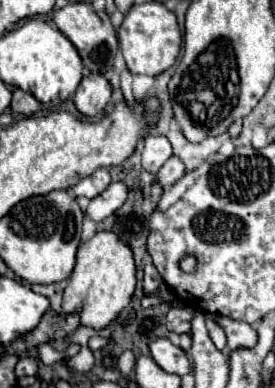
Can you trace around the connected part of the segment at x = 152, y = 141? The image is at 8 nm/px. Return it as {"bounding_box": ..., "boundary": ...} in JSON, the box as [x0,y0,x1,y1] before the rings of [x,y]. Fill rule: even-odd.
{"bounding_box":[143,135,171,173],"boundary":[[[147,135],[143,147],[143,169],[149,173],[159,171],[159,167],[171,157],[171,143],[165,135]]]}

